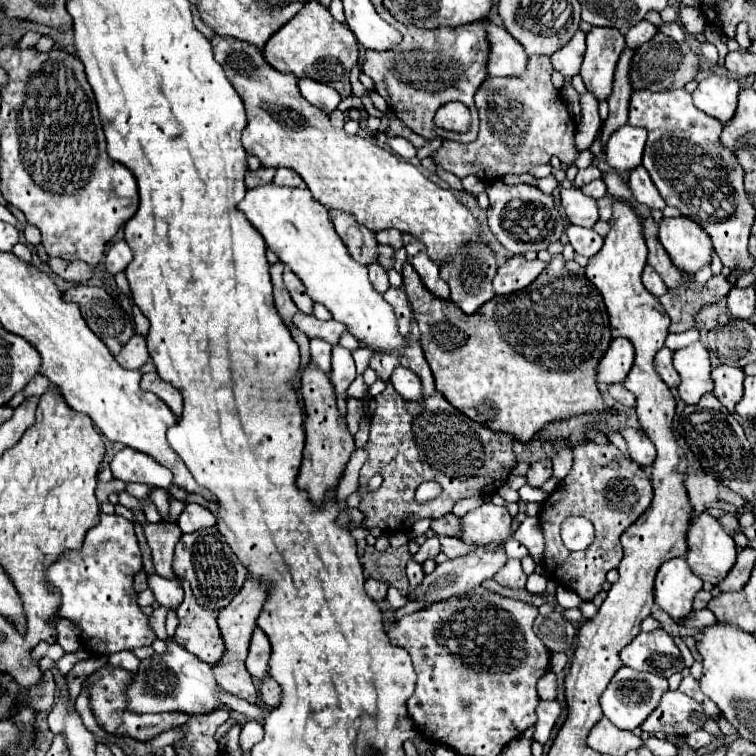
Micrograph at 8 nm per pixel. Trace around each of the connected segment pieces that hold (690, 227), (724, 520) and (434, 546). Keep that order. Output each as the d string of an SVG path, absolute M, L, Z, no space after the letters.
M686 217L662 219L658 239L682 273L694 275L700 267L710 263L712 241L708 233Z
M724 513L722 517L718 517L718 521L724 525L724 531L728 531L730 535L734 535L734 531L740 527L738 517L736 517L736 515L732 515L732 513Z
M432 537L418 549L418 553L414 555L414 561L424 563L426 559L434 559L438 553L440 553L440 541L438 541L438 537Z

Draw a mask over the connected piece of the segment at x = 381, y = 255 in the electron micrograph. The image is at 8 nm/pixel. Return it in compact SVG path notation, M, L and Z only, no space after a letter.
M378 245L378 263L380 263L386 271L390 271L392 265L394 265L392 253L394 253L394 249L390 249L390 245Z

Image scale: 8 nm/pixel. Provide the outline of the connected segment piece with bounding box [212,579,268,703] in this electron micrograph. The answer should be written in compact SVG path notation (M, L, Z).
M248 579L244 583L244 587L240 589L240 593L230 601L230 605L224 607L218 613L218 627L220 627L224 643L226 643L226 653L222 655L222 661L218 661L218 665L212 667L214 677L216 677L216 681L222 689L226 689L228 693L232 693L240 699L246 699L248 703L256 703L256 687L254 687L254 679L250 677L244 661L246 661L246 655L248 655L248 645L250 645L252 631L256 629L256 619L262 611L266 595L268 595L268 587Z

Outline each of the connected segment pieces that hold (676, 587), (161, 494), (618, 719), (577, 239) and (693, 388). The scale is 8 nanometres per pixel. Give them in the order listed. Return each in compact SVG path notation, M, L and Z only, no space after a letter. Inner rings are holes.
M684 559L666 561L654 581L654 601L672 619L682 619L692 611L694 595L702 589L702 579L690 571Z
M154 487L152 493L150 493L150 499L156 503L162 519L166 519L166 517L168 517L168 507L170 507L170 503L168 503L168 491Z
M620 667L618 673L612 677L612 681L608 683L606 691L600 697L600 705L604 715L618 727L618 729L626 729L632 731L636 727L642 725L642 721L646 721L646 717L658 707L662 693L668 691L668 679L658 677L654 673L640 673L634 671L630 667Z
M570 225L566 229L566 235L568 235L570 245L574 247L574 251L584 255L584 257L594 257L602 249L602 245L604 245L604 239L594 229Z
M700 341L674 351L674 367L682 377L678 393L686 405L696 405L704 393L712 391L710 355Z

